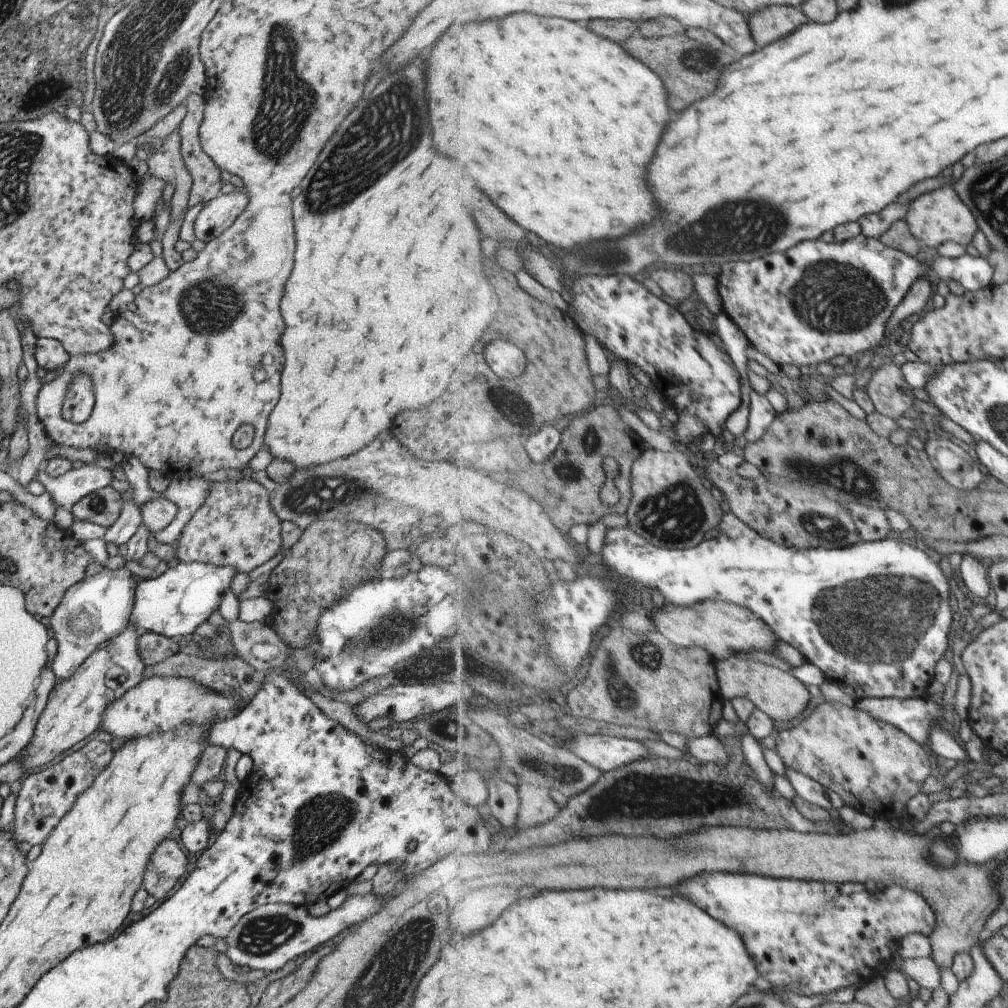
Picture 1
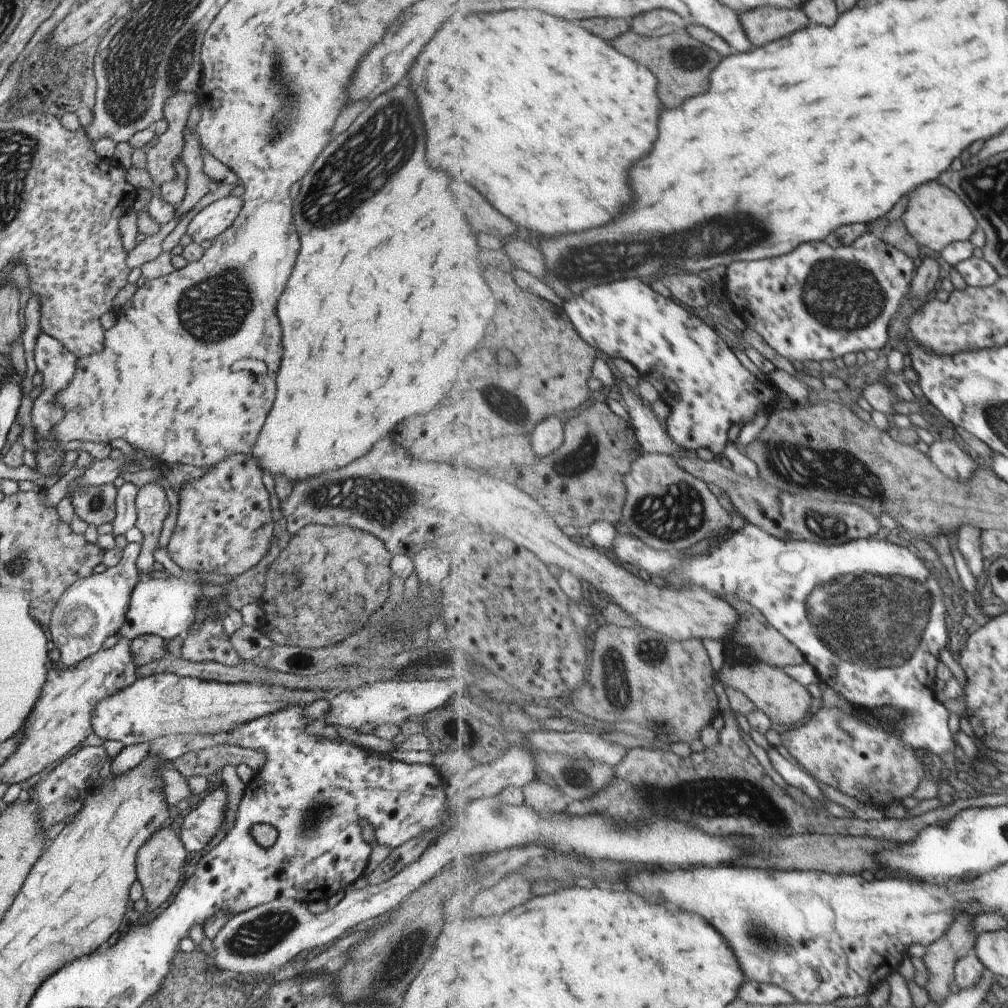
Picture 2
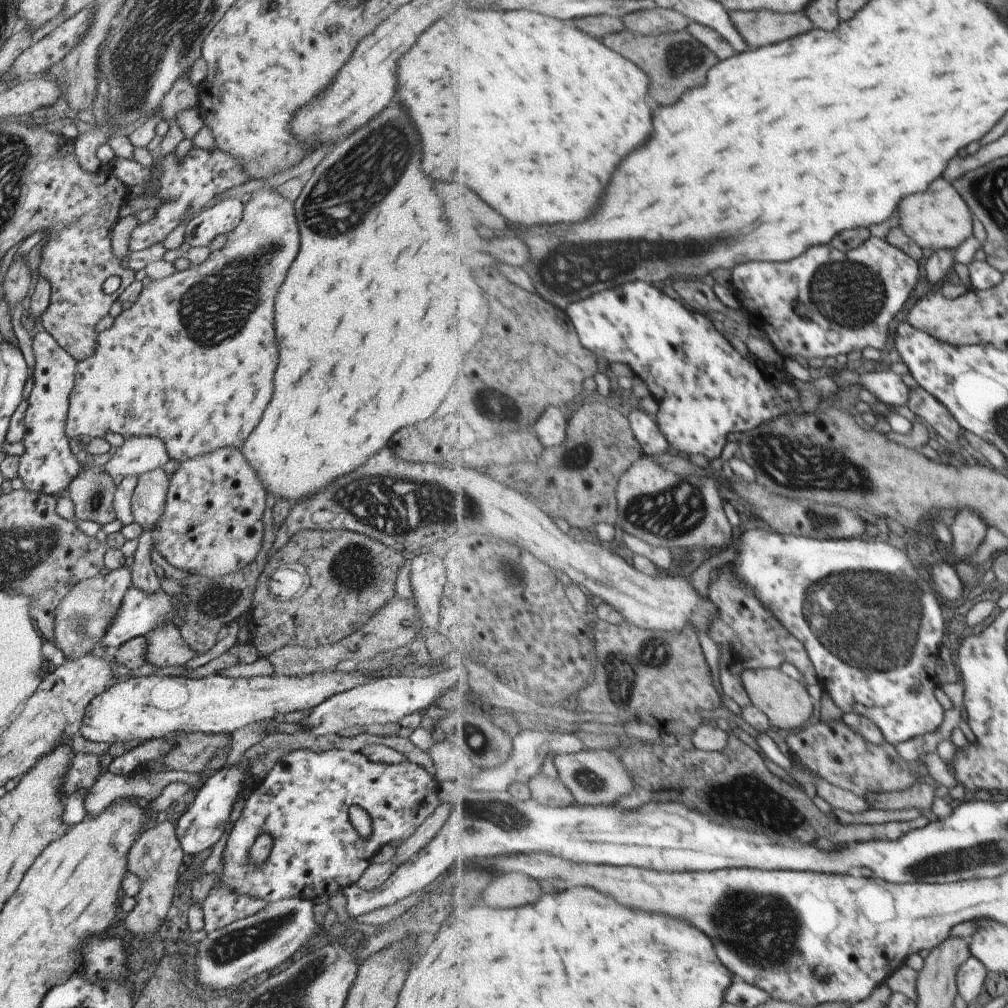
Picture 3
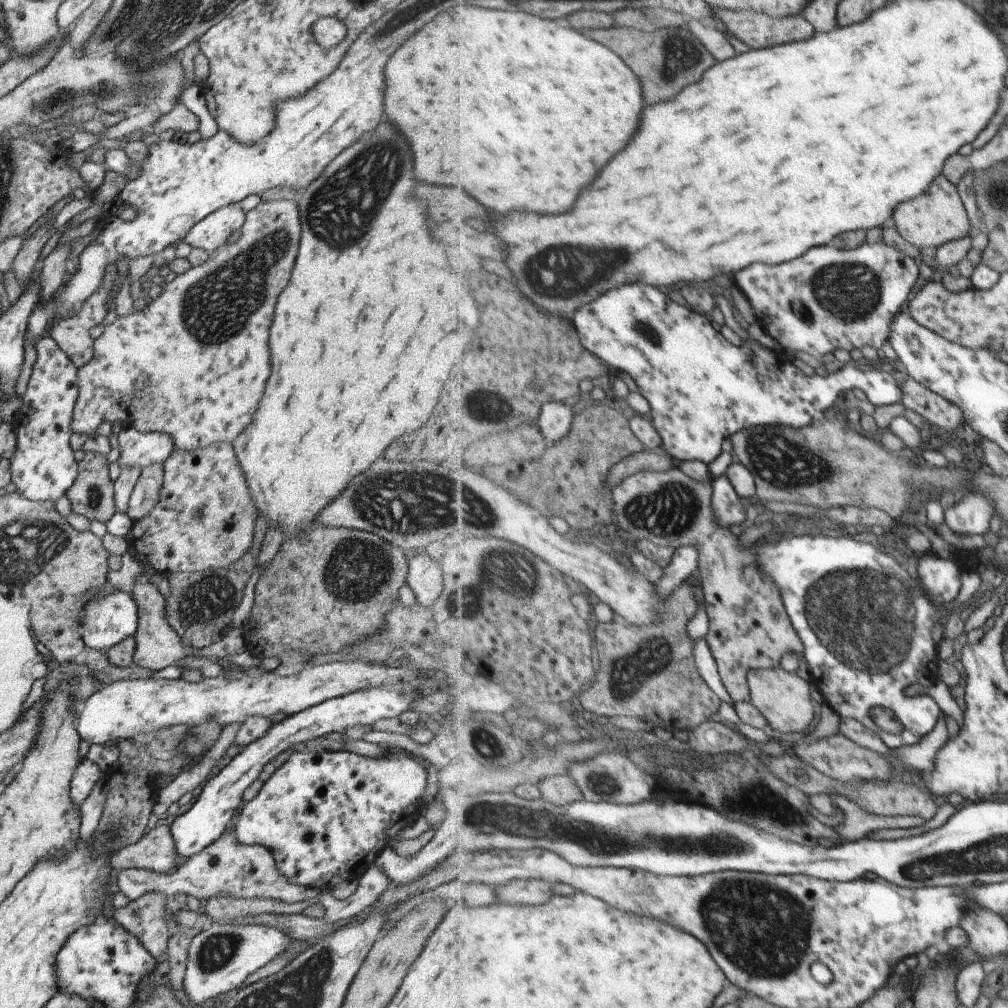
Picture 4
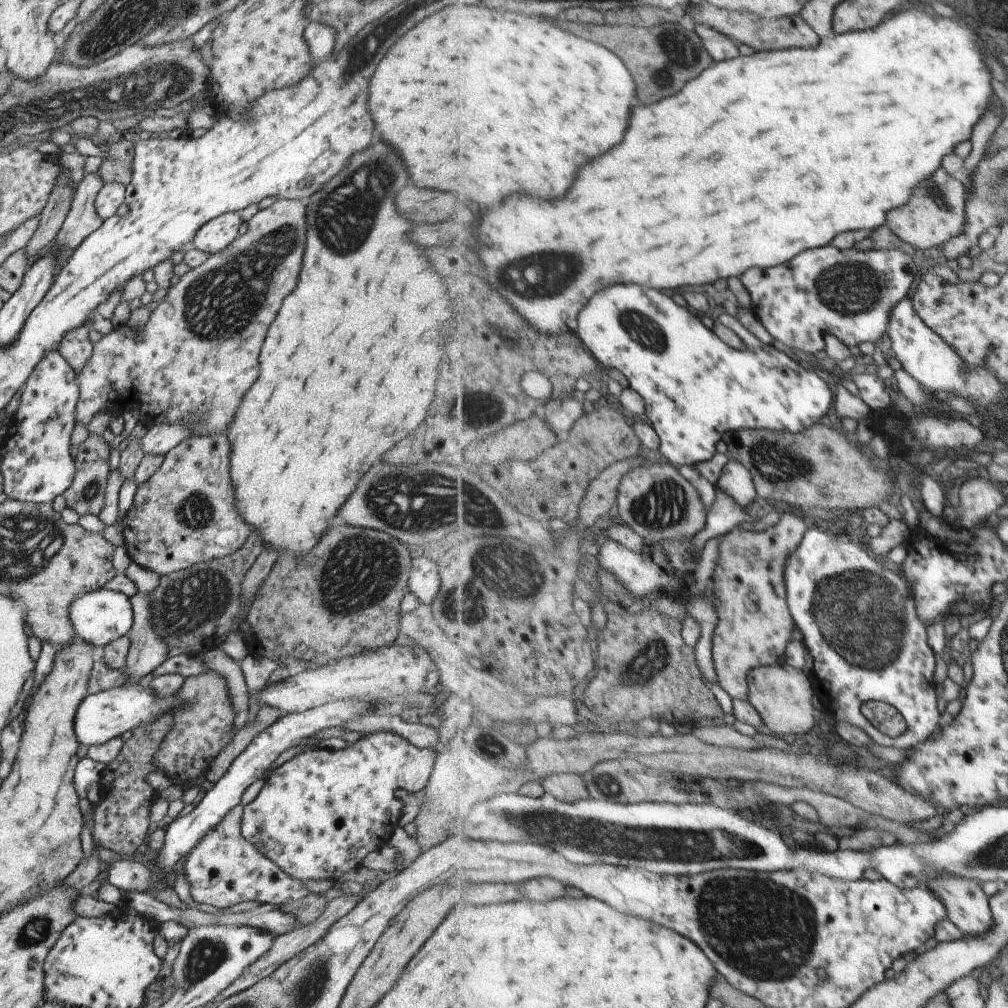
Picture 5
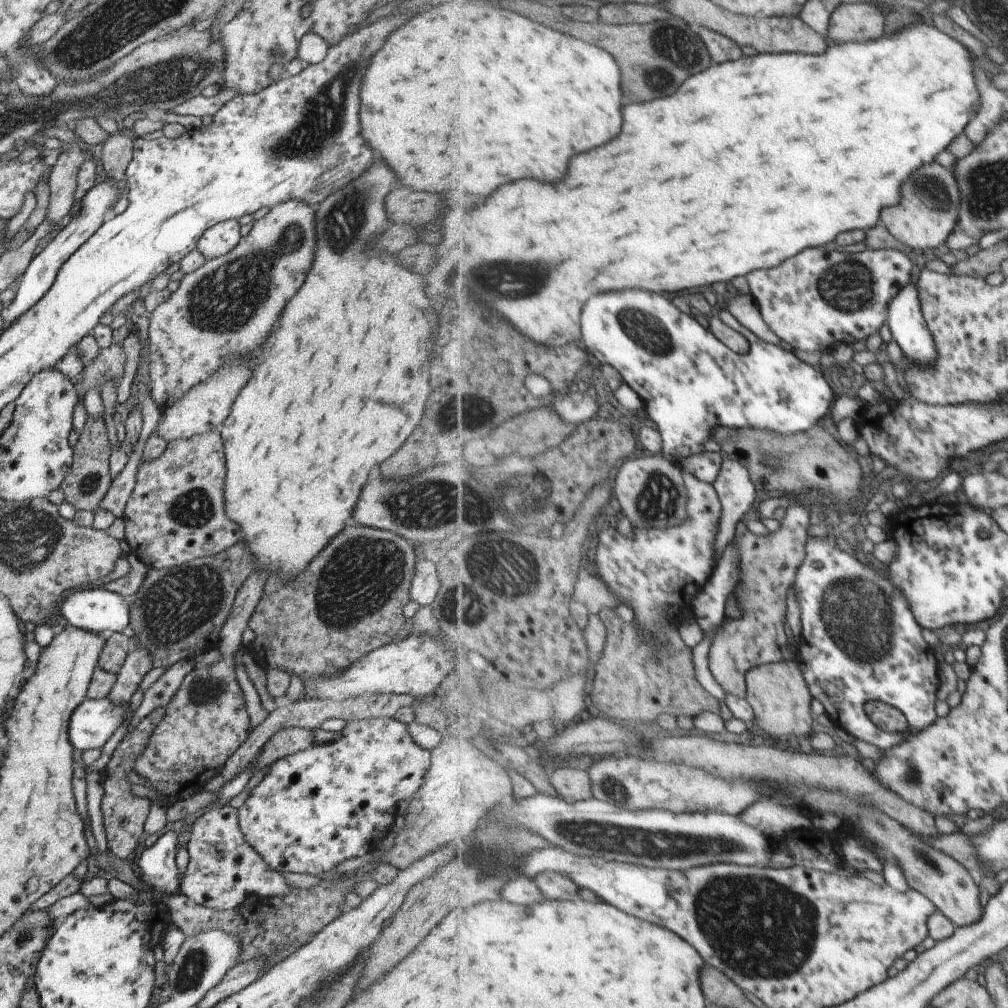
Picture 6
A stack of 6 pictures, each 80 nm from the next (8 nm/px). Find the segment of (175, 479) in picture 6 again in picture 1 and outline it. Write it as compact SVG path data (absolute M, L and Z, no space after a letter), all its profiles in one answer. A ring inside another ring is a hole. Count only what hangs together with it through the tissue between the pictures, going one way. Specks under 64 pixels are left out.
M242 465L238 480L211 482L201 507L175 540L180 563L199 562L249 573L281 551L281 520L271 507L269 490L254 479L254 473L248 465Z

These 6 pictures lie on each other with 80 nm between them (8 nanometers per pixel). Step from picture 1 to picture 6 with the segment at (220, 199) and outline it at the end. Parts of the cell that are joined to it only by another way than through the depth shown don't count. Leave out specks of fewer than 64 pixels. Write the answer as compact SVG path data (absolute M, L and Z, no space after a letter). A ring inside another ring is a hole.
M237 220L212 225L197 242L197 249L206 260L227 255L240 242L240 224Z

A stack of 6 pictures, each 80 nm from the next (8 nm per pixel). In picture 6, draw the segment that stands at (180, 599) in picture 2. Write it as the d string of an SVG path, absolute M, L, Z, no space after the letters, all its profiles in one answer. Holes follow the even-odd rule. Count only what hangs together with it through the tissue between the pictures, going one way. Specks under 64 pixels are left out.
M104 587L73 592L61 604L61 614L71 625L101 634L105 640L114 633L127 632L129 626L129 606L123 596Z

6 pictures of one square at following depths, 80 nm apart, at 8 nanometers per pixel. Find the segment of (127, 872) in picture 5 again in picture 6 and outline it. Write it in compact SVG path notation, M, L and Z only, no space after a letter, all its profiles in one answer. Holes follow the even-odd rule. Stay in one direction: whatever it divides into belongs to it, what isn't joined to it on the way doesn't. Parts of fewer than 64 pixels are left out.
M87 771L85 774L86 781L86 802L89 817L91 818L91 831L95 837L97 849L106 853L110 852L106 844L106 834L102 824L101 800L104 794L102 788L102 779L98 772Z

